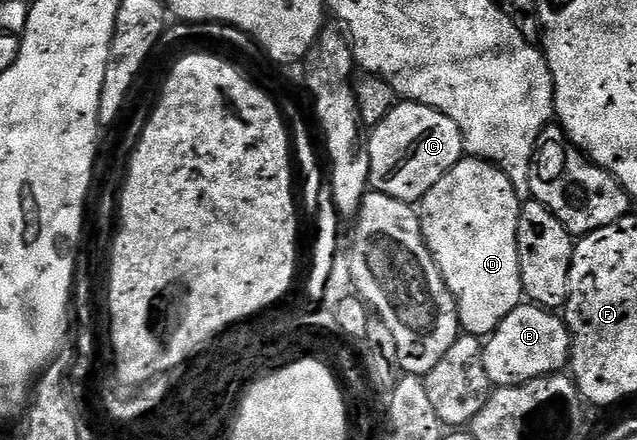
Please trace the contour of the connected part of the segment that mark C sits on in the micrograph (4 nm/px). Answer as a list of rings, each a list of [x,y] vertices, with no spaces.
[[[409,101],[395,102],[394,108],[376,125],[368,135],[368,146],[370,149],[370,187],[373,190],[384,193],[388,197],[396,197],[396,201],[404,201],[411,205],[421,204],[422,199],[464,157],[462,145],[462,134],[452,121],[444,113],[432,109],[423,103],[412,103]]]

